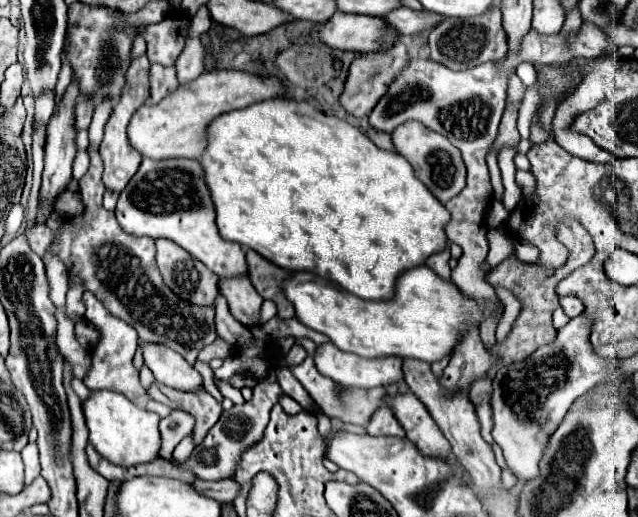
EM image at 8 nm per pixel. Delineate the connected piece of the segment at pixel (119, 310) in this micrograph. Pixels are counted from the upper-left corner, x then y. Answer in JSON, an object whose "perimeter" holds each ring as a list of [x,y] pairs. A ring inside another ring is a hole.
{"perimeter":[[[89,148],[89,158],[89,170],[79,180],[83,212],[71,220],[65,218],[65,226],[61,226],[57,234],[53,234],[47,224],[25,228],[31,250],[35,250],[39,256],[45,256],[45,250],[53,246],[53,238],[57,238],[57,258],[65,262],[65,270],[69,270],[69,282],[81,282],[83,288],[93,292],[111,314],[131,324],[141,342],[165,344],[193,364],[199,350],[215,340],[215,306],[193,306],[191,302],[177,298],[177,294],[165,286],[155,264],[155,240],[133,238],[131,234],[125,234],[115,218],[115,212],[109,212],[101,206],[105,186],[101,182],[103,162],[99,150]]]}

